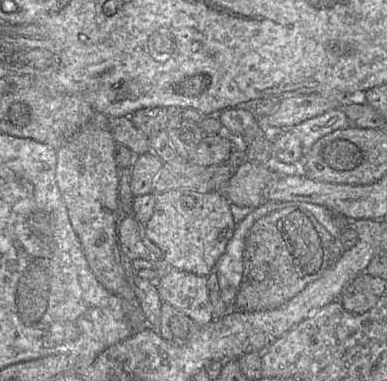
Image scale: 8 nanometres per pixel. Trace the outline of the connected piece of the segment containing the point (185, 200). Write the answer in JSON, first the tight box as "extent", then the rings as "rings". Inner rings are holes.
{"extent":[143,189,236,277],"rings":[[[174,189],[156,195],[154,211],[143,225],[145,236],[160,250],[172,268],[207,277],[236,229],[230,202],[221,191],[199,193]]]}

